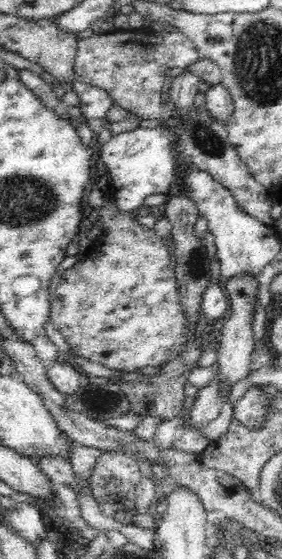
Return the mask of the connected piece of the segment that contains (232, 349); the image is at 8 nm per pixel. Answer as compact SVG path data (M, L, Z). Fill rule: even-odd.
M248 272L237 274L231 280L224 280L222 285L229 296L229 319L224 322L217 344L217 366L220 367L222 378L228 384L235 384L245 379L250 373L250 362L255 350L255 333L253 323L256 322L256 309L259 302L259 276L252 276Z

